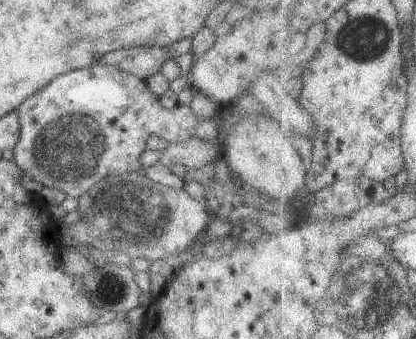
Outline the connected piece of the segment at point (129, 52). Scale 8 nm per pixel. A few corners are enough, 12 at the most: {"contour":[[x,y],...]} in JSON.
{"contour":[[135,46],[104,53],[115,65],[144,80],[173,56],[171,49]]}

